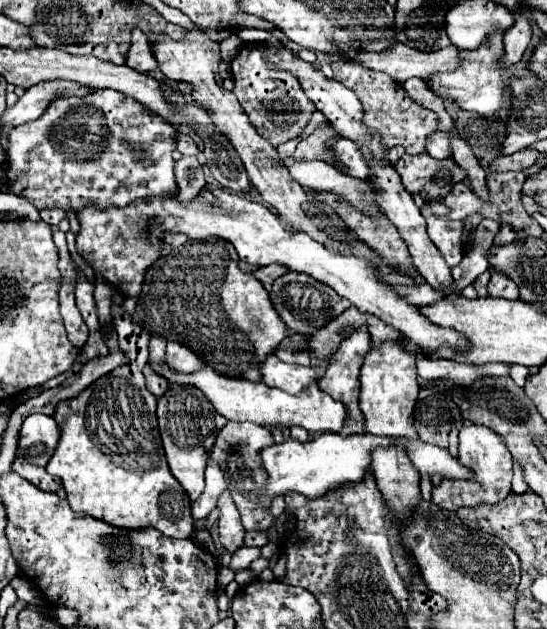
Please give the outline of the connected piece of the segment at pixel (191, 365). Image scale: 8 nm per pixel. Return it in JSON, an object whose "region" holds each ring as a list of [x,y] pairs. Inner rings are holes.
{"region":[[[167,343],[167,361],[165,365],[173,371],[181,371],[181,373],[193,373],[197,369],[203,367],[201,359],[189,351],[187,347],[183,345],[177,345],[177,343]]]}

